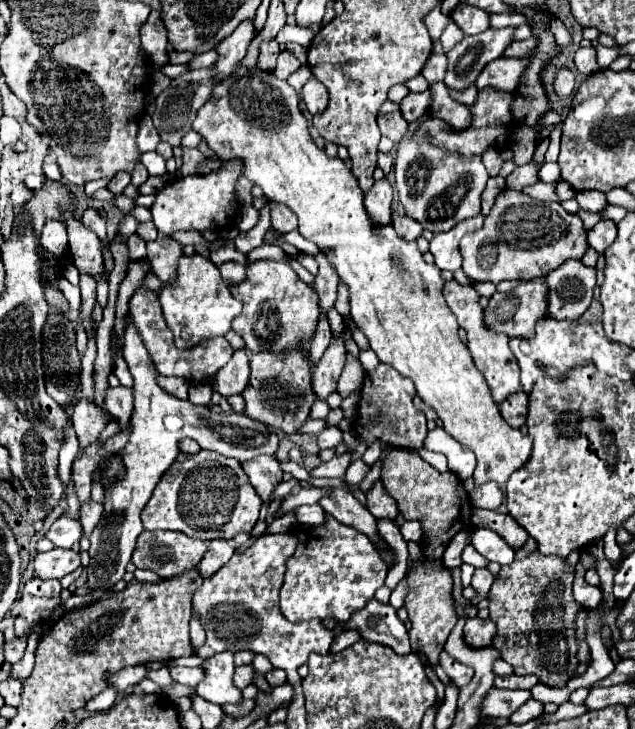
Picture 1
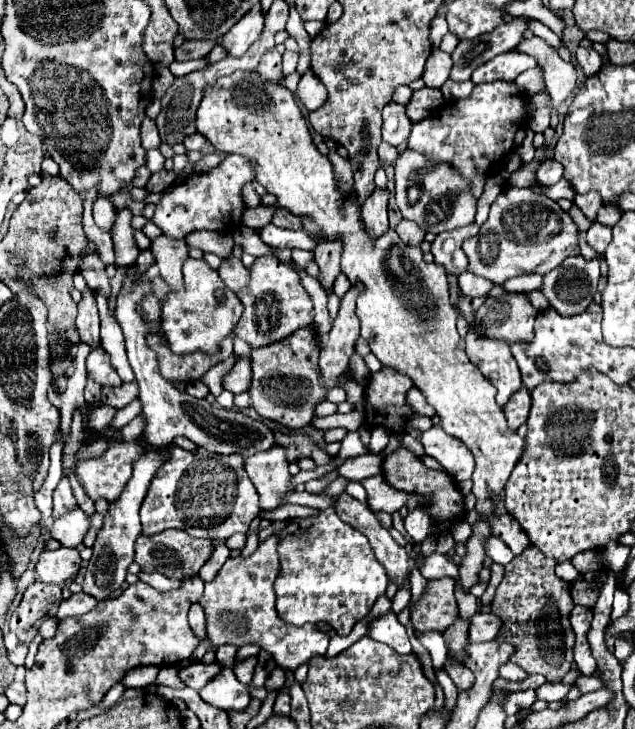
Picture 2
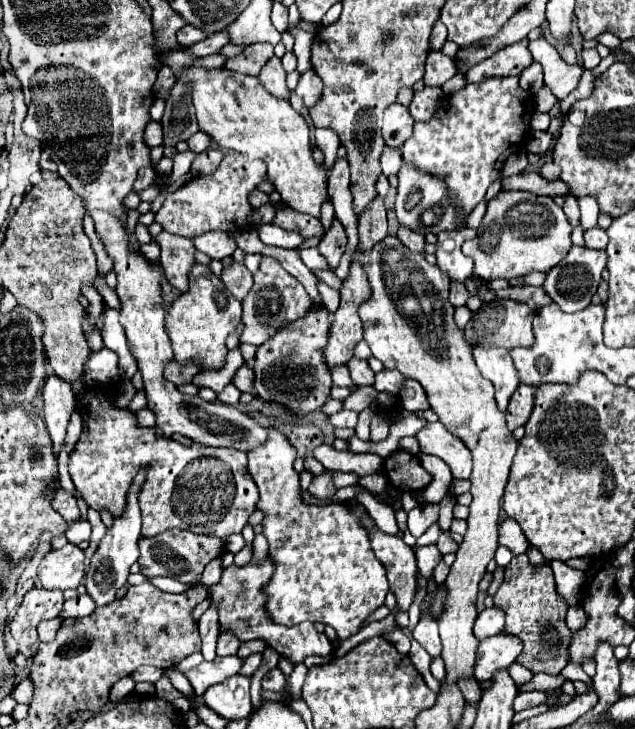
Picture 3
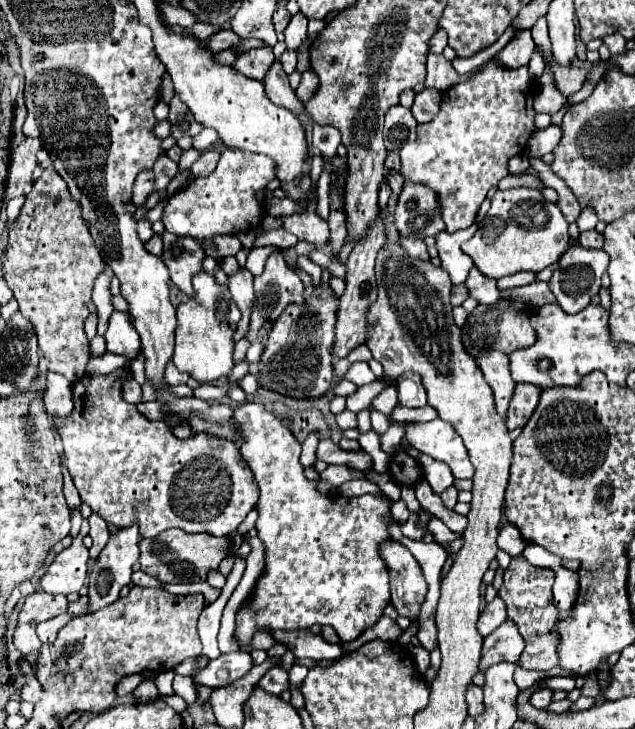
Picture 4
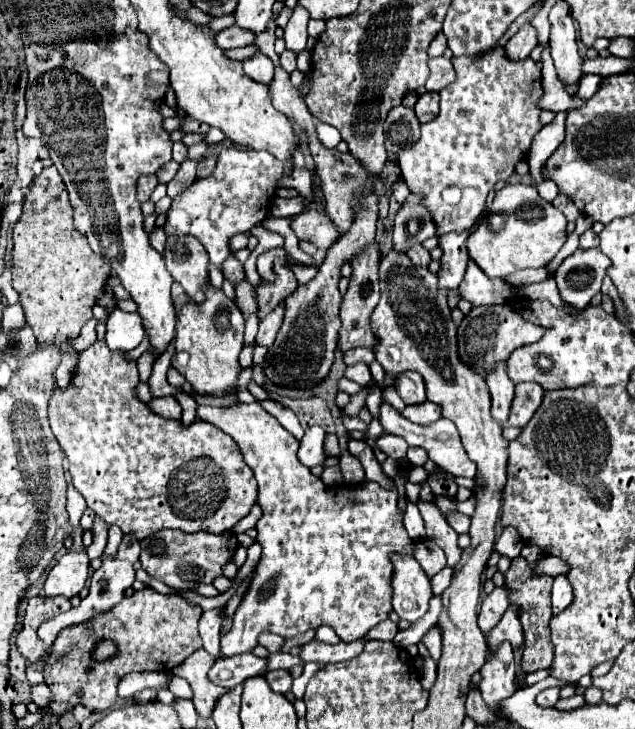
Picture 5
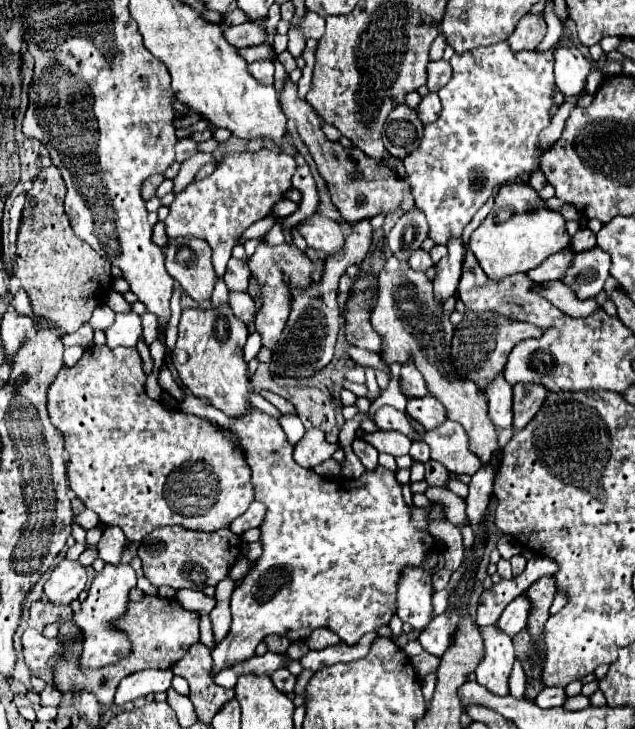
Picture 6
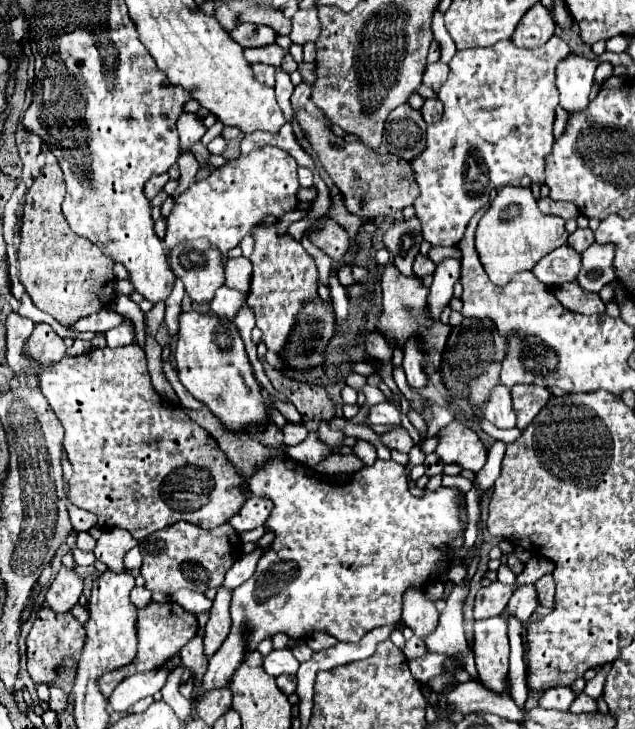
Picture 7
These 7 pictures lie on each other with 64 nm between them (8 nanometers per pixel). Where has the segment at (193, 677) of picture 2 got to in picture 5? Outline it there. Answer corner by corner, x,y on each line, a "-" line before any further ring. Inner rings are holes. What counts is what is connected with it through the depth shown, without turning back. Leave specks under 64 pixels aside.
254,654
230,656
226,660
216,660
208,672
208,680
222,688
234,688
242,680
264,672
267,662
268,658
258,658

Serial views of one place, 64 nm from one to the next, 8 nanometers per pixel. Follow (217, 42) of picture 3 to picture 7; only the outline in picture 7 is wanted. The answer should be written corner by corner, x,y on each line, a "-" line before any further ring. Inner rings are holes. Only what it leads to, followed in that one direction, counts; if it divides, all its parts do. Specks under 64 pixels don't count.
238,24
236,28
230,30
230,38
238,42
242,48
256,48
256,46
266,46
274,44
276,34
270,26
260,26
260,24

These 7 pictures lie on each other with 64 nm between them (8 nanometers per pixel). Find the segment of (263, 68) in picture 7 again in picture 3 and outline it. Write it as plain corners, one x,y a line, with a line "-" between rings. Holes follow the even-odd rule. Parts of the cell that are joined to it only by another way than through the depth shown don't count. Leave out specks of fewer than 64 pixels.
252,44
242,54
234,56
234,58
228,58
224,62
224,68
232,70
232,72
258,76
262,66
266,64
266,60
270,56
274,56
274,46
272,44

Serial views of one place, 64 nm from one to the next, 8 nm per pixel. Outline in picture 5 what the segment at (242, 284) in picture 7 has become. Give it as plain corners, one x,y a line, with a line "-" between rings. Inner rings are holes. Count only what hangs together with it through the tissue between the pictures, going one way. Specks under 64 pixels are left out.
232,254
224,260
224,264
222,264
222,272
224,272
224,276
226,276
232,284
246,276
246,274
244,274
244,266
242,266
242,264
236,260
236,256
232,256

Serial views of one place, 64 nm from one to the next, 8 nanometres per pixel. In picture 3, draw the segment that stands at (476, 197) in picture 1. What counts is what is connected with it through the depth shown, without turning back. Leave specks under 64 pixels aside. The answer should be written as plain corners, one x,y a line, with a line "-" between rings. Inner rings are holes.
402,162
398,170
396,214
400,224
410,226
422,234
440,234
444,230
454,230
454,204
450,204
450,196
446,196
446,184
442,184
438,176
426,176
426,172
410,168
406,162

